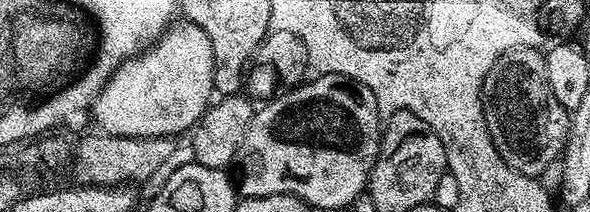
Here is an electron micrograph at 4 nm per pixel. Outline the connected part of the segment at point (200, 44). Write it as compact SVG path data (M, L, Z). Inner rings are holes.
M181 20L170 25L144 52L118 65L105 87L95 95L91 111L106 134L167 138L184 130L192 131L214 98L211 40L207 40L207 32L194 22Z

